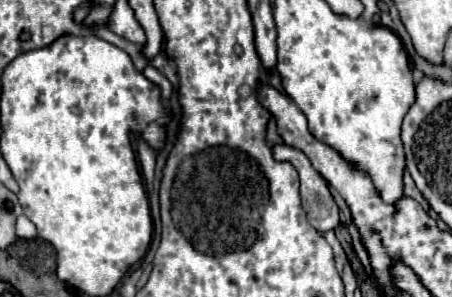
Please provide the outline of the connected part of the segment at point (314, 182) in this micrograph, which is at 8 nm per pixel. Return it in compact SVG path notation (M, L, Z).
M274 146L274 158L290 162L300 174L300 196L308 222L320 230L332 230L338 226L338 206L328 190L326 180L314 170L310 160L296 148Z

